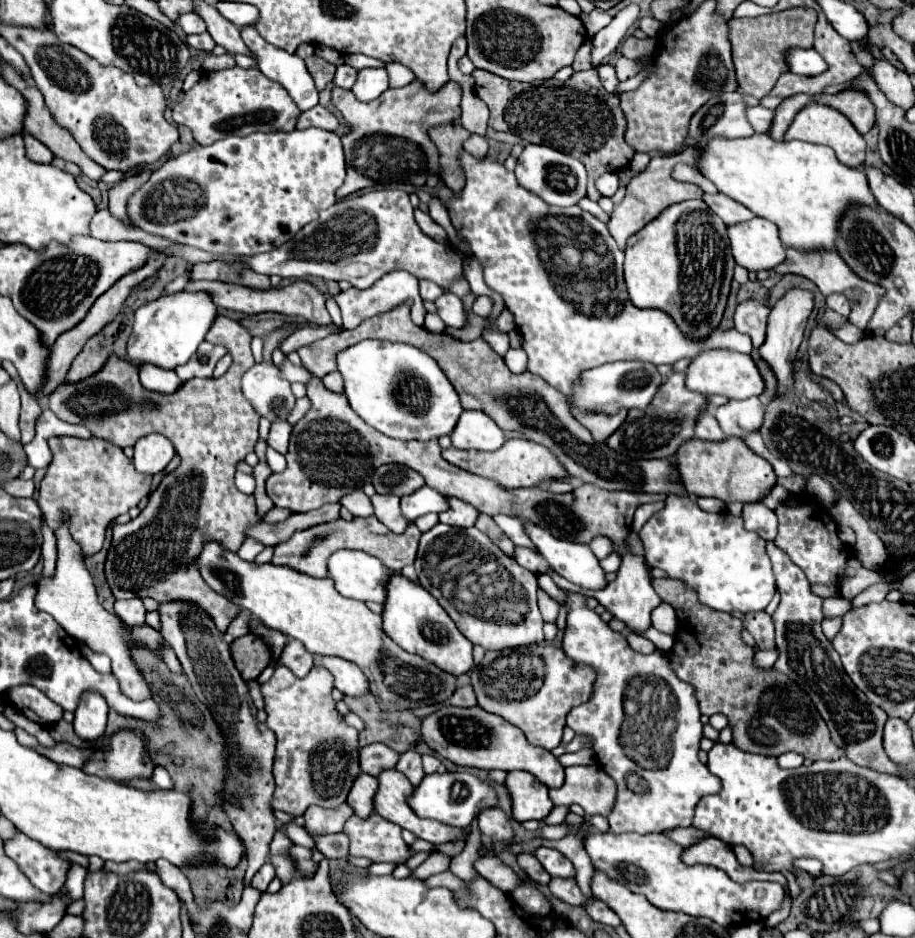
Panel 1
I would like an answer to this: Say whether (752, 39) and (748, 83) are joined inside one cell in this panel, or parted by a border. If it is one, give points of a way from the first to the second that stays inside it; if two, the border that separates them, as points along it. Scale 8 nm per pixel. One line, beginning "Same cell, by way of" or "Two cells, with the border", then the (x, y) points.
Same cell, by way of (755, 61)

